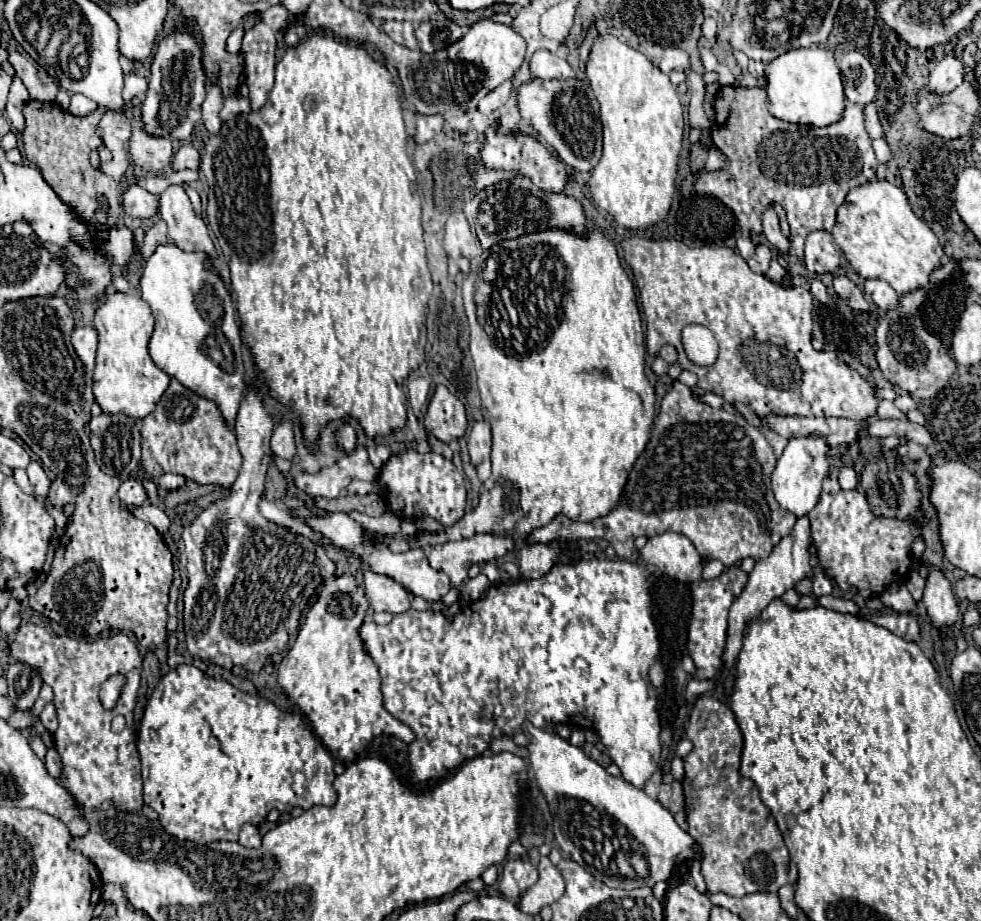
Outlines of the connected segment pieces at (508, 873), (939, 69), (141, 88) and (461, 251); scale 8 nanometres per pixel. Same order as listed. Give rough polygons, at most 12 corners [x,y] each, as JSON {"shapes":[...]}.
{"shapes":[[[509,859],[499,891],[519,899],[537,881],[527,859]],[[945,55],[929,75],[927,89],[947,95],[963,83],[963,61]],[[125,75],[123,99],[147,91],[147,81],[137,75]],[[463,211],[445,223],[443,247],[449,257],[475,257],[481,243]]]}

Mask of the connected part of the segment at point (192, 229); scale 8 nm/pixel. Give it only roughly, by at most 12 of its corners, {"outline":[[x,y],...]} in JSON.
{"outline":[[183,185],[161,195],[159,215],[181,251],[207,255],[209,271],[221,275],[215,247]]}

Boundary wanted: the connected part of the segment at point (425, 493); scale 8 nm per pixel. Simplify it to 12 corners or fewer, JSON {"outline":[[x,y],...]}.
{"outline":[[437,453],[391,455],[379,471],[389,509],[451,527],[463,477]]}

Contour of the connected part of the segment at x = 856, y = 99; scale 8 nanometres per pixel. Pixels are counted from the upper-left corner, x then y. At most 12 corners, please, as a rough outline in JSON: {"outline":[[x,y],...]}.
{"outline":[[861,53],[839,59],[847,101],[867,105],[877,93],[875,69]]}

